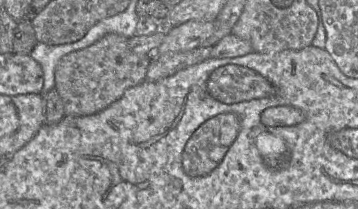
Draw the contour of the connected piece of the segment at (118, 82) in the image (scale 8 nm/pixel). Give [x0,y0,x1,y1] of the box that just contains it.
[55,34,152,117]

